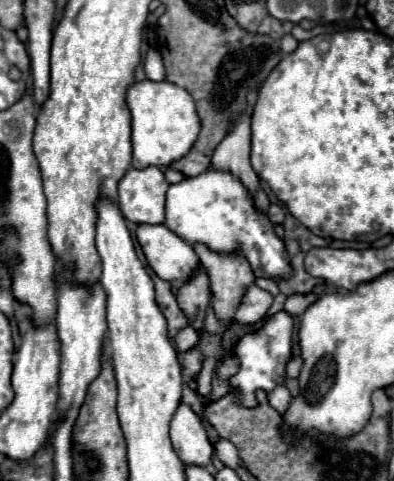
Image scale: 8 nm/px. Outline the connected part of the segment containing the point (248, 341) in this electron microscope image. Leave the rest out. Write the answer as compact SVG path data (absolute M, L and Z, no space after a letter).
M279 311L271 315L261 329L243 335L235 345L235 357L239 359L239 371L229 377L229 393L235 395L237 403L243 407L257 407L255 391L263 389L271 393L277 385L285 383L285 365L291 359L291 337L293 337L293 319L289 313Z

